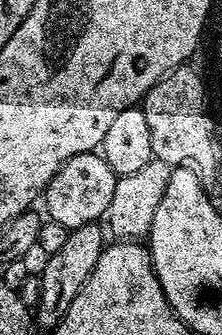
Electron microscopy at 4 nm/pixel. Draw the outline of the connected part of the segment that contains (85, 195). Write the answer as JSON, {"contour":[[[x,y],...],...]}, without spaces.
{"contour":[[[84,151],[71,157],[57,170],[55,177],[51,177],[51,181],[46,185],[43,192],[43,203],[45,199],[45,207],[49,210],[47,212],[48,218],[59,221],[59,225],[70,229],[98,222],[102,218],[100,215],[104,216],[108,212],[111,197],[115,197],[115,185],[118,178],[119,176],[113,172],[104,155],[97,151]]]}

